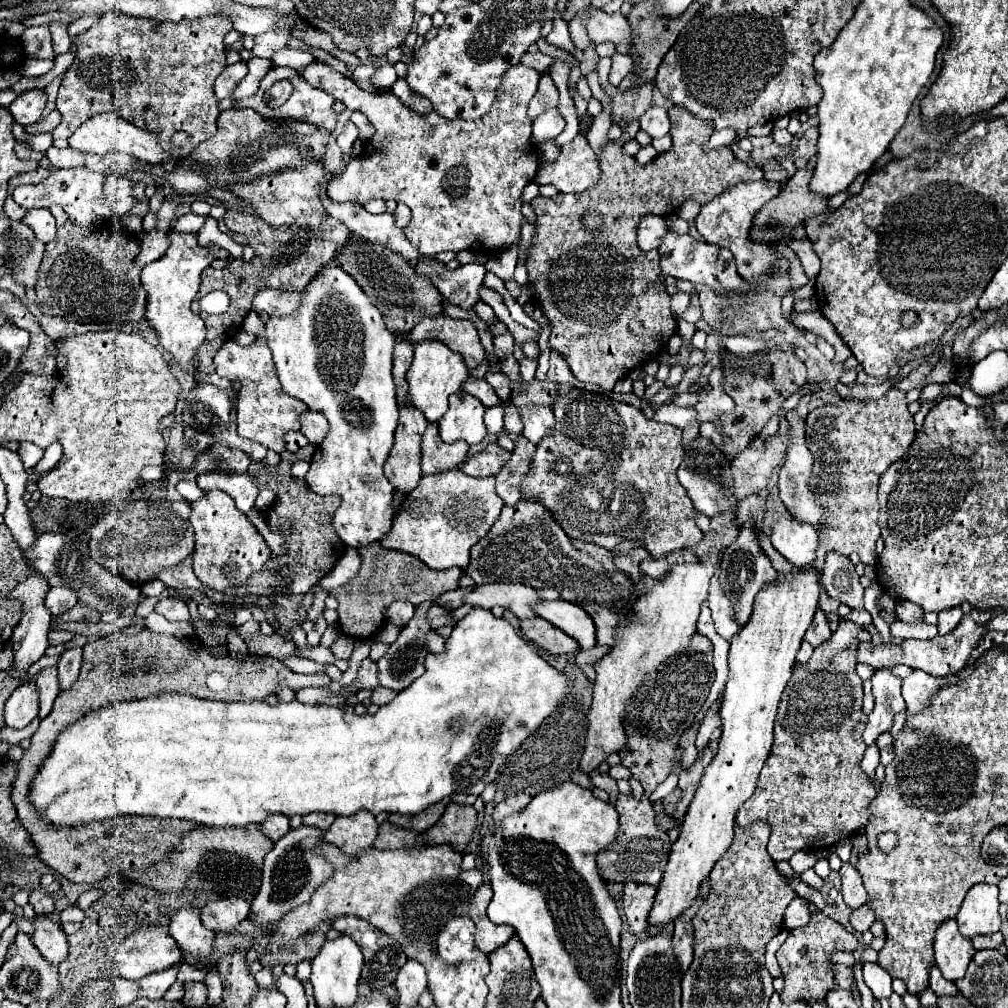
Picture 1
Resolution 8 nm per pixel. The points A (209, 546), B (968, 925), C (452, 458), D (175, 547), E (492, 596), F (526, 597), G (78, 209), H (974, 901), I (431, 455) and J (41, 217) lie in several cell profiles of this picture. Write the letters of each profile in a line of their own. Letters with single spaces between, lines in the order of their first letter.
A
B H
C I
D
E F
G
J

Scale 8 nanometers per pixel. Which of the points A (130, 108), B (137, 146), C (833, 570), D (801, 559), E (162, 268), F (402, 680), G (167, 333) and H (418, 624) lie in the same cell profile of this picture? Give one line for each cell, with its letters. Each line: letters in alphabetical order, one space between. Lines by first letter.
A
B
C
D
E G
F H

